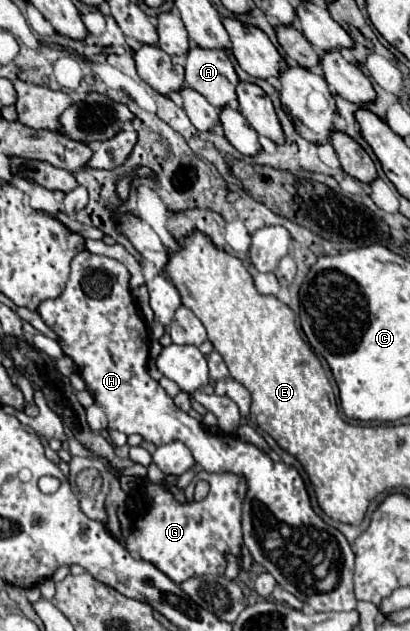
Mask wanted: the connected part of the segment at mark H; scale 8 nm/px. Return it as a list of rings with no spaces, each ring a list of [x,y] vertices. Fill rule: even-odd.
[[[89,251],[77,253],[65,291],[57,299],[43,301],[37,313],[59,335],[63,355],[73,359],[93,401],[105,409],[109,429],[125,435],[137,433],[157,447],[181,441],[207,473],[233,473],[247,481],[241,515],[243,541],[251,557],[275,577],[277,585],[315,611],[353,611],[357,607],[353,593],[355,555],[343,533],[315,515],[297,469],[283,461],[273,463],[267,453],[235,435],[211,435],[199,419],[181,411],[149,377],[149,331],[137,315],[129,291],[129,271],[123,263]]]

